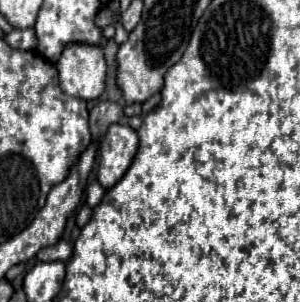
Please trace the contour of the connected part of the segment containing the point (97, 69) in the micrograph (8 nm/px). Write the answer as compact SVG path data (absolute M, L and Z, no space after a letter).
M67 43L59 61L59 83L61 89L79 99L95 99L105 87L105 55L103 45L89 43Z

